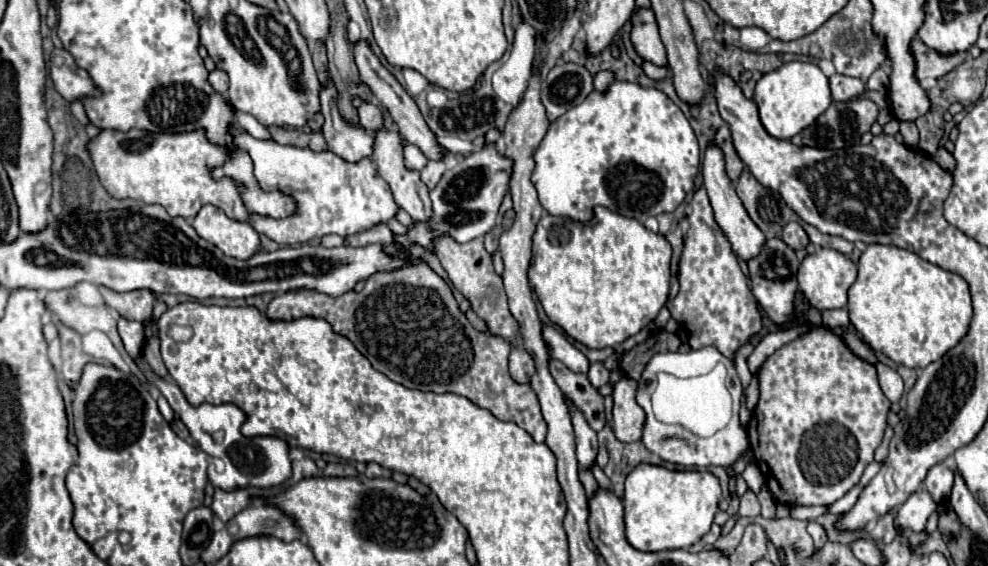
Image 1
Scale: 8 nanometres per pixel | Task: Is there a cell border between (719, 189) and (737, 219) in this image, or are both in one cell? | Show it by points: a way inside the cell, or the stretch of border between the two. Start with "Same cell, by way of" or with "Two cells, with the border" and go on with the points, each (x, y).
Same cell, by way of (730, 216)

